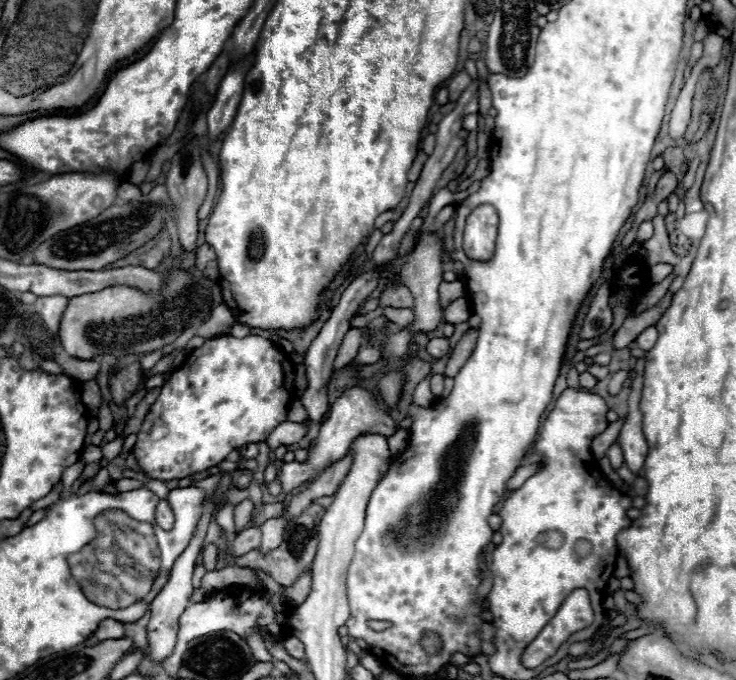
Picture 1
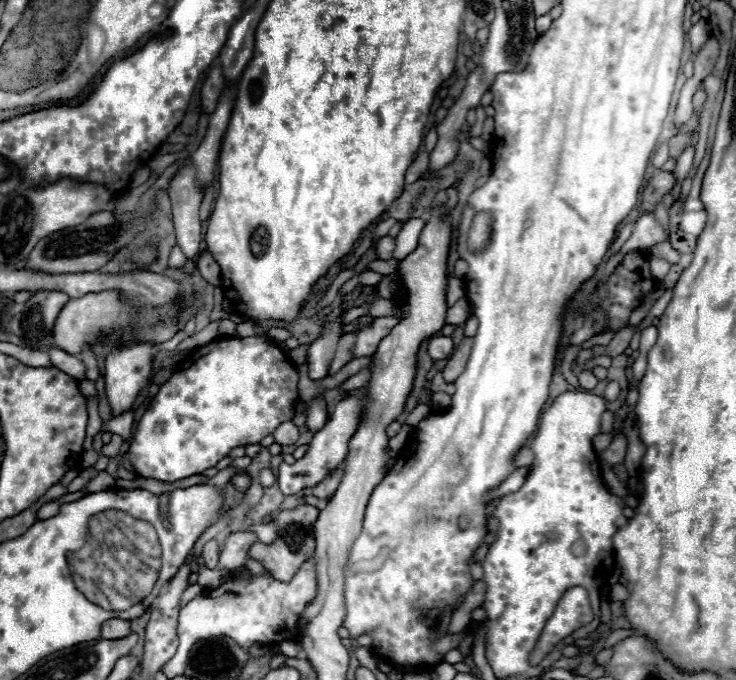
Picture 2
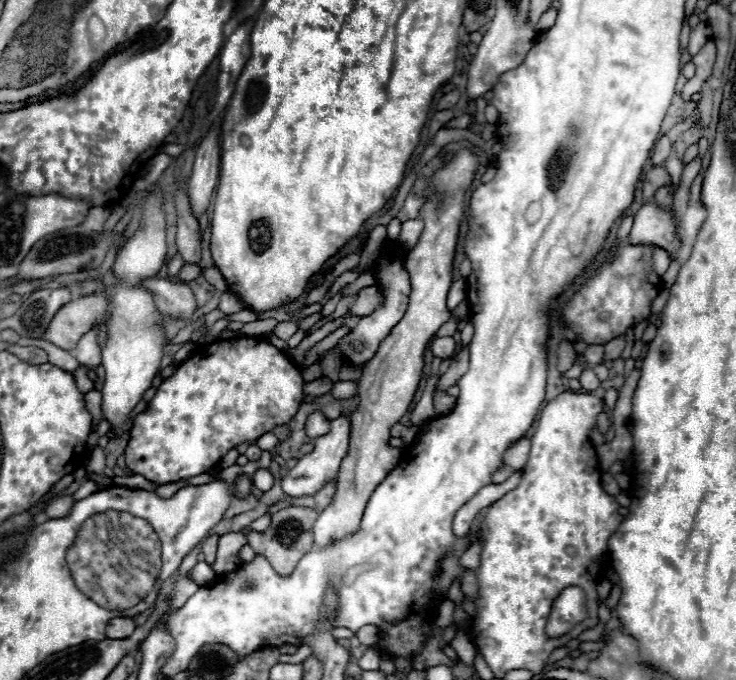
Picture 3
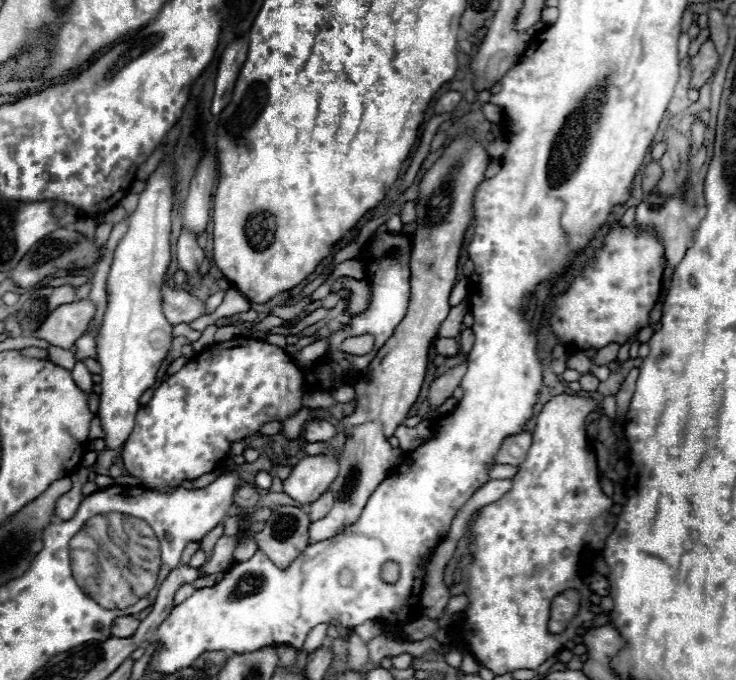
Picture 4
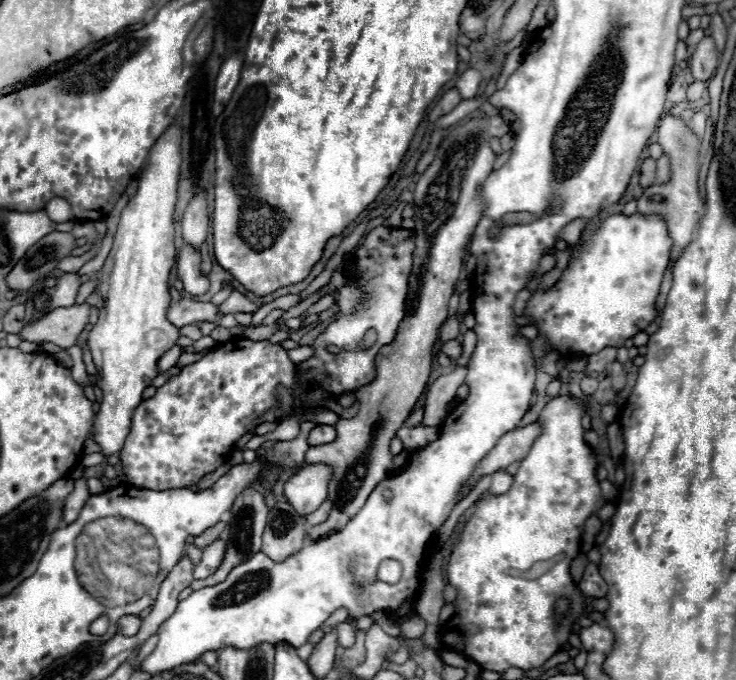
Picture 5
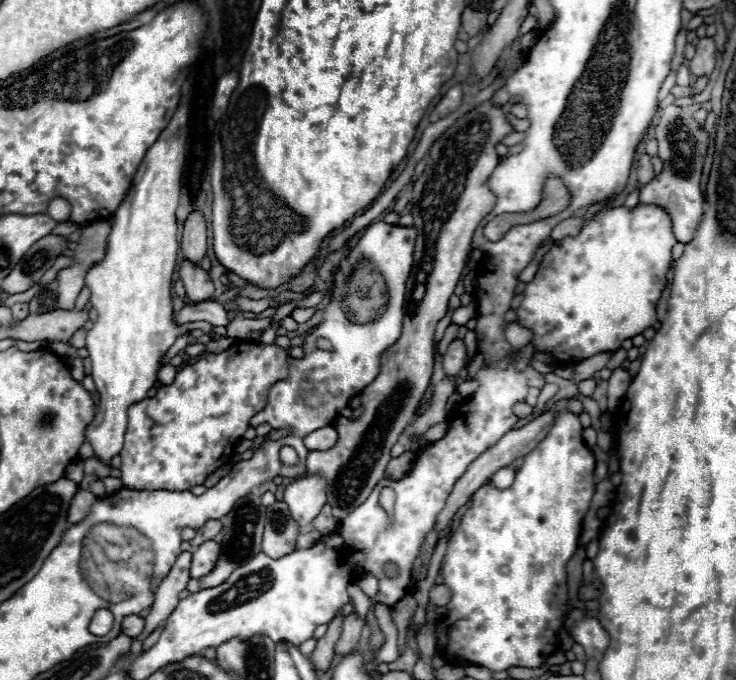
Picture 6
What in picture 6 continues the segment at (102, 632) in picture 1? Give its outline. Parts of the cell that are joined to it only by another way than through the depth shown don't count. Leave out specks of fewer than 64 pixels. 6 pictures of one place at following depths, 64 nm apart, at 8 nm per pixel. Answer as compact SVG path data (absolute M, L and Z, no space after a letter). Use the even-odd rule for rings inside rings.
M126 616L126 618L122 620L122 632L124 632L126 636L130 636L130 638L136 638L136 636L142 634L144 624L146 624L146 620L140 618L140 616Z

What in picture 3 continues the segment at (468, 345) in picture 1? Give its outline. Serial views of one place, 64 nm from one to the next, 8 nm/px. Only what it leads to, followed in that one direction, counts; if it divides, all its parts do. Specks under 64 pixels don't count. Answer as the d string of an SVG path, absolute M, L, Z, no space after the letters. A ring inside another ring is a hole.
M462 348L458 354L454 354L448 372L442 374L434 392L446 392L450 386L454 386L464 376L466 370L468 370L468 348Z

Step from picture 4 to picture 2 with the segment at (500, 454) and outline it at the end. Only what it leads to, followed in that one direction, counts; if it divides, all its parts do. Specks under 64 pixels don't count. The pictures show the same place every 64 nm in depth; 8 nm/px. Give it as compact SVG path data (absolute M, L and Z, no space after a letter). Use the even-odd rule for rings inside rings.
M522 446L522 448L520 448L518 452L516 452L516 456L514 456L512 464L514 464L514 468L522 468L522 466L530 466L532 458L534 458L532 450L530 450L528 446Z

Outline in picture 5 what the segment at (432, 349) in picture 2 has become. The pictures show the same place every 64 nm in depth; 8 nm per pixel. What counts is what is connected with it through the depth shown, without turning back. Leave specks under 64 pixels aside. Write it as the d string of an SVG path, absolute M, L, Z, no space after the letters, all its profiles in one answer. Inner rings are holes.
M458 340L444 342L444 344L442 344L442 352L444 352L452 362L456 362L456 360L460 358L460 354L462 354L462 344L460 344Z

